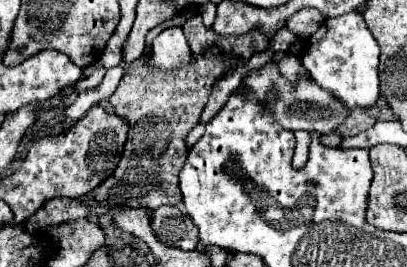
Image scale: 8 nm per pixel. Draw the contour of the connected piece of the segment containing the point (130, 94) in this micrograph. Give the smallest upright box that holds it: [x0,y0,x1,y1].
[26,16,270,230]

